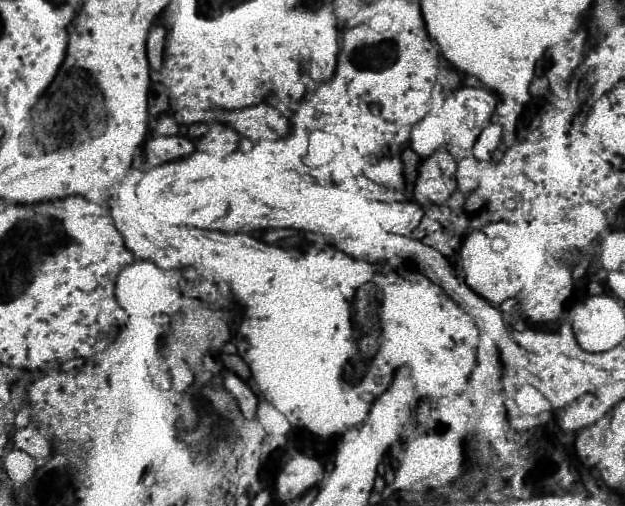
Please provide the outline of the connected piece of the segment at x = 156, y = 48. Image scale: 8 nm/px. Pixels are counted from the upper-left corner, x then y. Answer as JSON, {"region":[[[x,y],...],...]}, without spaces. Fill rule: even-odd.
{"region":[[[153,27],[149,31],[149,39],[147,39],[147,59],[149,59],[151,69],[155,69],[155,71],[159,71],[163,67],[165,35],[167,35],[167,31],[163,27]]]}

